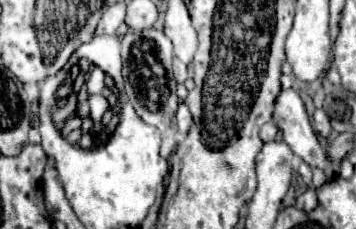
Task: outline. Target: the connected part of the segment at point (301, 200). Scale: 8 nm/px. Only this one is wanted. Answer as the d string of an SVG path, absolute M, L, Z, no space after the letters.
M308 187L308 189L310 189L310 191L304 191L304 193L300 193L300 195L296 197L296 207L302 209L302 211L312 211L312 209L318 205L314 187Z

